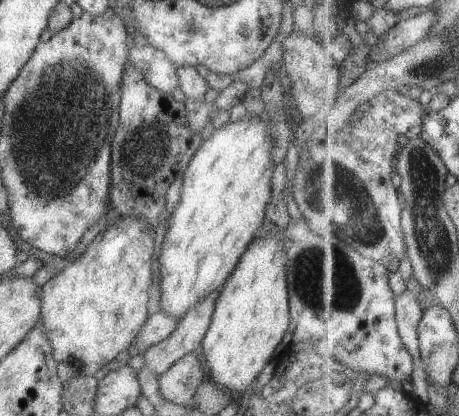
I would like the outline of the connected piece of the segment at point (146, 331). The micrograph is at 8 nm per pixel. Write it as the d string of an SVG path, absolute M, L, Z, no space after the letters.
M161 311L152 314L147 313L144 325L123 352L128 354L129 357L141 354L148 346L166 339L174 331L178 322Z

